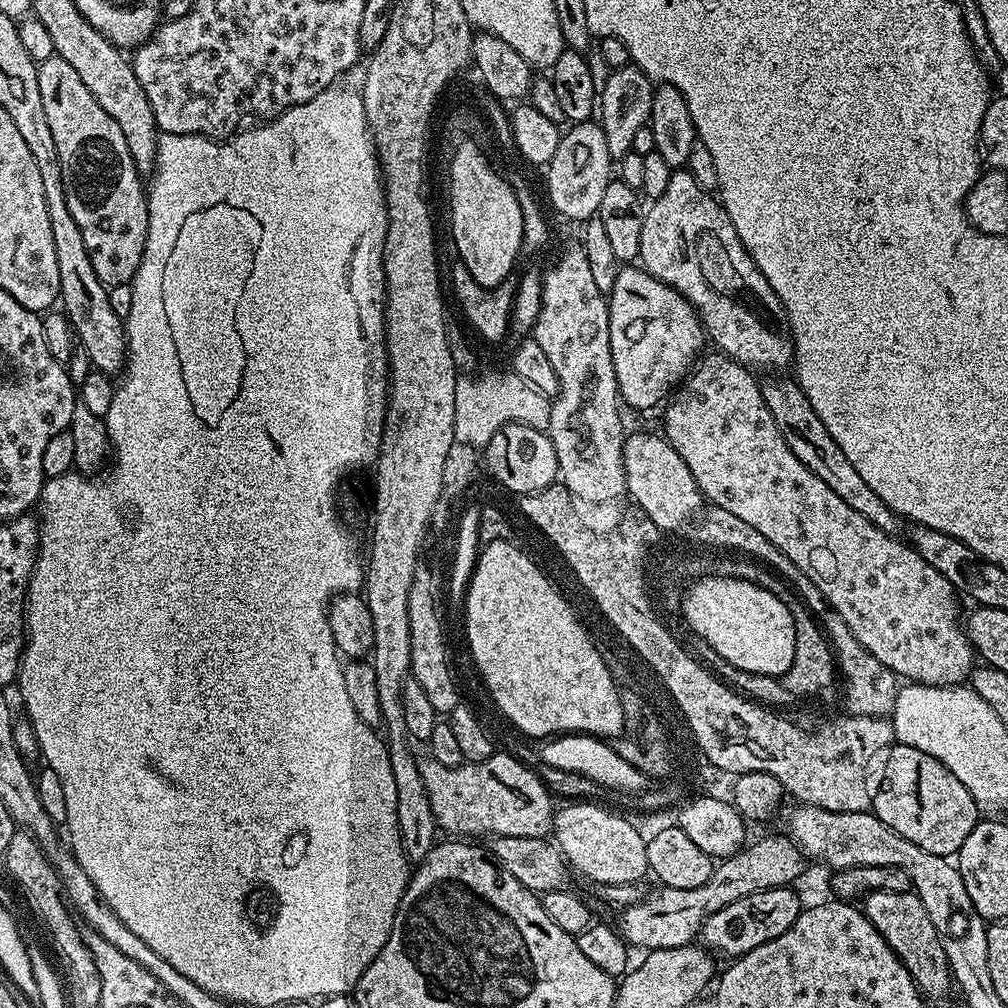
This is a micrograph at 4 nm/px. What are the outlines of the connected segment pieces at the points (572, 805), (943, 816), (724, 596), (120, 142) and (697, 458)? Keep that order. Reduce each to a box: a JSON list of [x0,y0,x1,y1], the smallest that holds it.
[[554,802,649,886],[874,743,978,857],[682,575,794,678],[38,54,148,282],[662,354,978,688]]

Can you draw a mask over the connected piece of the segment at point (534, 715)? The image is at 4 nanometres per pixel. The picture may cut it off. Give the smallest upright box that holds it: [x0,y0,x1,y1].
[466,538,624,738]

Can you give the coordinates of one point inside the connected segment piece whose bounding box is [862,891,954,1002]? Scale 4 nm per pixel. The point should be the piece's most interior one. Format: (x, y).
(900, 917)

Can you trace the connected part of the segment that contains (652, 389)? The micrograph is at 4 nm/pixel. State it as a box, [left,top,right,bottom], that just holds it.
[607,266,706,408]

